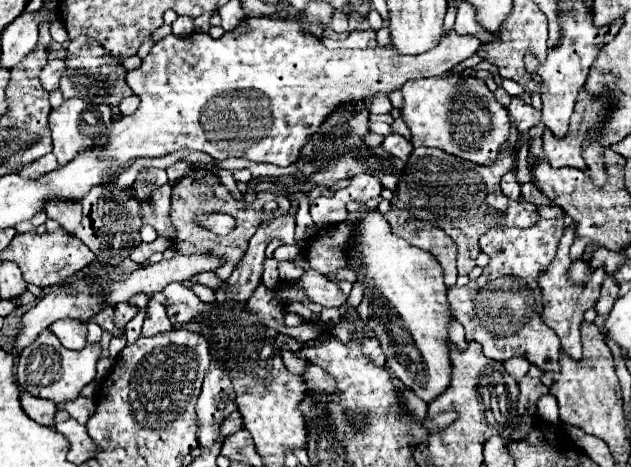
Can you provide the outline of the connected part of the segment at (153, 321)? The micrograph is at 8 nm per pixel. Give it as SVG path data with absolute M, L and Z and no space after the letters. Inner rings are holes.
M150 299L148 305L146 305L142 333L150 337L154 333L162 333L162 331L168 331L168 329L172 329L172 323L170 323L170 319L166 315L166 309L158 301Z

